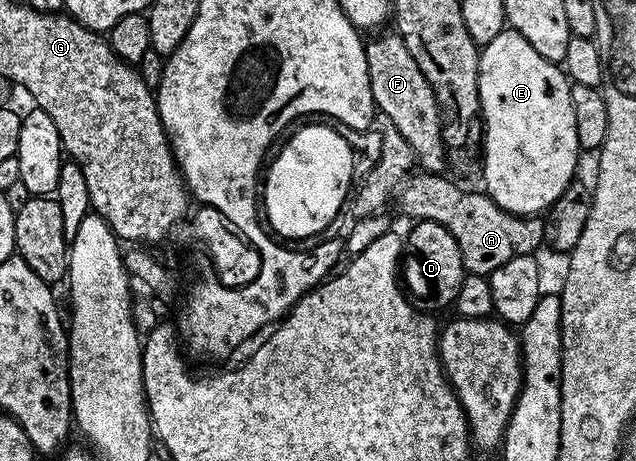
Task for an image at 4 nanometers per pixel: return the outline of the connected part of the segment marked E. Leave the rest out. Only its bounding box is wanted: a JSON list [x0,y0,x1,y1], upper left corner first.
[479,27,581,215]

